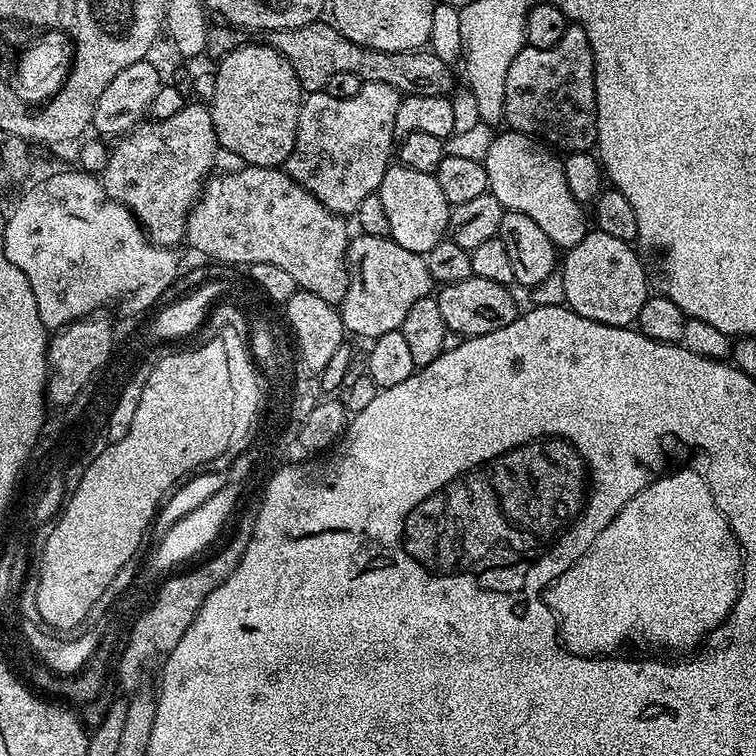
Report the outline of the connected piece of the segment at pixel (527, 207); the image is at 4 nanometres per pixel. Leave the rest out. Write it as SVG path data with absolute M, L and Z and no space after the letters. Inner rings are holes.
M504 130L501 136L493 135L482 163L492 196L507 211L526 214L550 237L557 250L578 246L586 238L590 231L589 213L587 216L585 205L570 194L563 159L548 144L526 133Z

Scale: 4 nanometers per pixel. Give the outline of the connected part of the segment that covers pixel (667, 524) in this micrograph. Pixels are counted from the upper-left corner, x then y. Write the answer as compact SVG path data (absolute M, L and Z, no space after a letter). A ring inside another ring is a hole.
M680 468L673 476L661 474L652 483L646 485L619 514L613 518L612 524L602 530L600 538L592 543L588 549L587 556L578 558L574 566L570 566L557 580L553 580L546 589L546 603L556 618L556 627L561 644L576 656L585 658L608 658L619 650L623 644L637 644L640 648L661 648L664 652L684 652L692 648L696 643L703 641L716 629L721 622L731 614L736 600L740 597L740 586L742 583L742 553L736 536L732 533L732 527L726 522L722 510L714 502L710 494L710 486L703 475L691 472L688 468ZM640 552L672 552L669 560L652 560L647 564L640 560Z

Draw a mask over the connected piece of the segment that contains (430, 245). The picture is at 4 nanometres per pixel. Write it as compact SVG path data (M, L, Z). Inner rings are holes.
M393 163L382 178L378 194L390 222L388 236L398 242L398 246L411 252L427 254L434 250L434 246L438 246L440 240L445 239L450 205L435 175L422 174L422 170L410 170L405 164Z

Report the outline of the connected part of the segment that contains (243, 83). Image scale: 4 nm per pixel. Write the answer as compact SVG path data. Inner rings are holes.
M268 42L241 43L240 47L235 48L230 54L219 57L218 64L220 68L215 69L216 81L210 109L219 147L224 152L233 152L240 162L253 168L280 168L287 165L294 150L302 99L302 85L294 74L294 66L290 66L283 54L274 50Z

